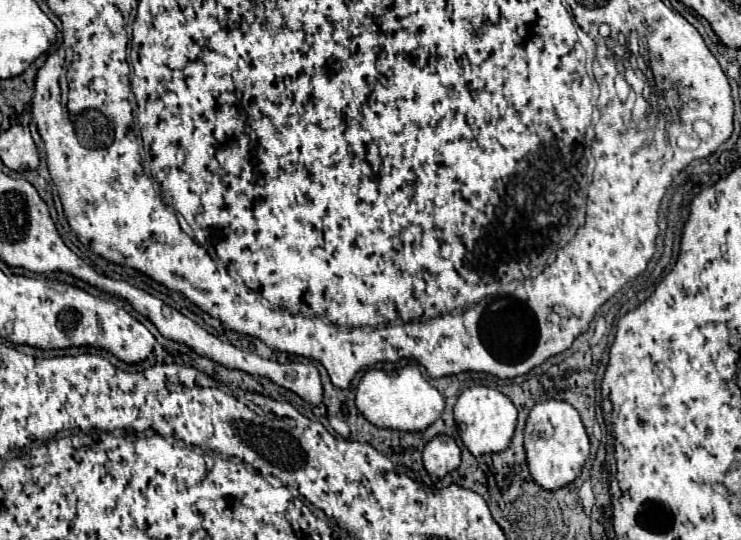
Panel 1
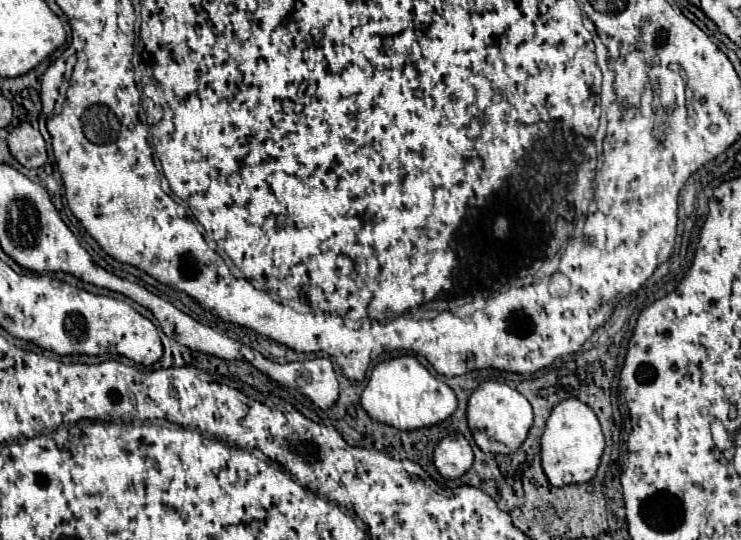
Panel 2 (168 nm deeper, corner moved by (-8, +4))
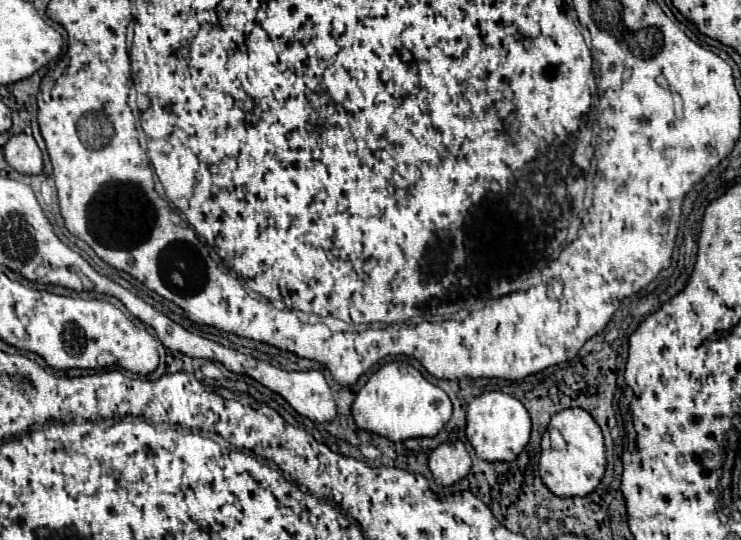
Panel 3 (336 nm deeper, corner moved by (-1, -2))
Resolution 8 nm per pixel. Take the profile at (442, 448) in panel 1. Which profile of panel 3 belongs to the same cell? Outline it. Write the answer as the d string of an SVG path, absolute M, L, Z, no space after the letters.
M461 440L439 444L429 456L429 470L439 486L451 486L467 476L471 468L469 452Z

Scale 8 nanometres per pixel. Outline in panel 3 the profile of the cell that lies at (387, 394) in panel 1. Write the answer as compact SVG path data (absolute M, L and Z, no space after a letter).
M387 362L359 390L351 412L361 430L401 442L409 438L435 436L451 418L451 400L439 386L427 382L411 364Z

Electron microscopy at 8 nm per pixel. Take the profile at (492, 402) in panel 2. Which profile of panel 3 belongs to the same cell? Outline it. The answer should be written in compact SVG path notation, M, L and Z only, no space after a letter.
M485 392L477 396L467 408L467 440L475 454L487 462L511 462L527 446L531 434L531 420L525 406L503 392Z

